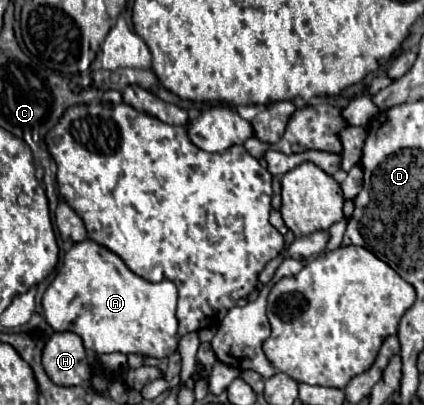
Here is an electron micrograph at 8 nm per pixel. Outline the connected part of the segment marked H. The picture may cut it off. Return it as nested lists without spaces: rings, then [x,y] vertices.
[[[53,333],[43,349],[43,367],[47,377],[61,387],[73,387],[89,381],[91,361],[75,333]]]

